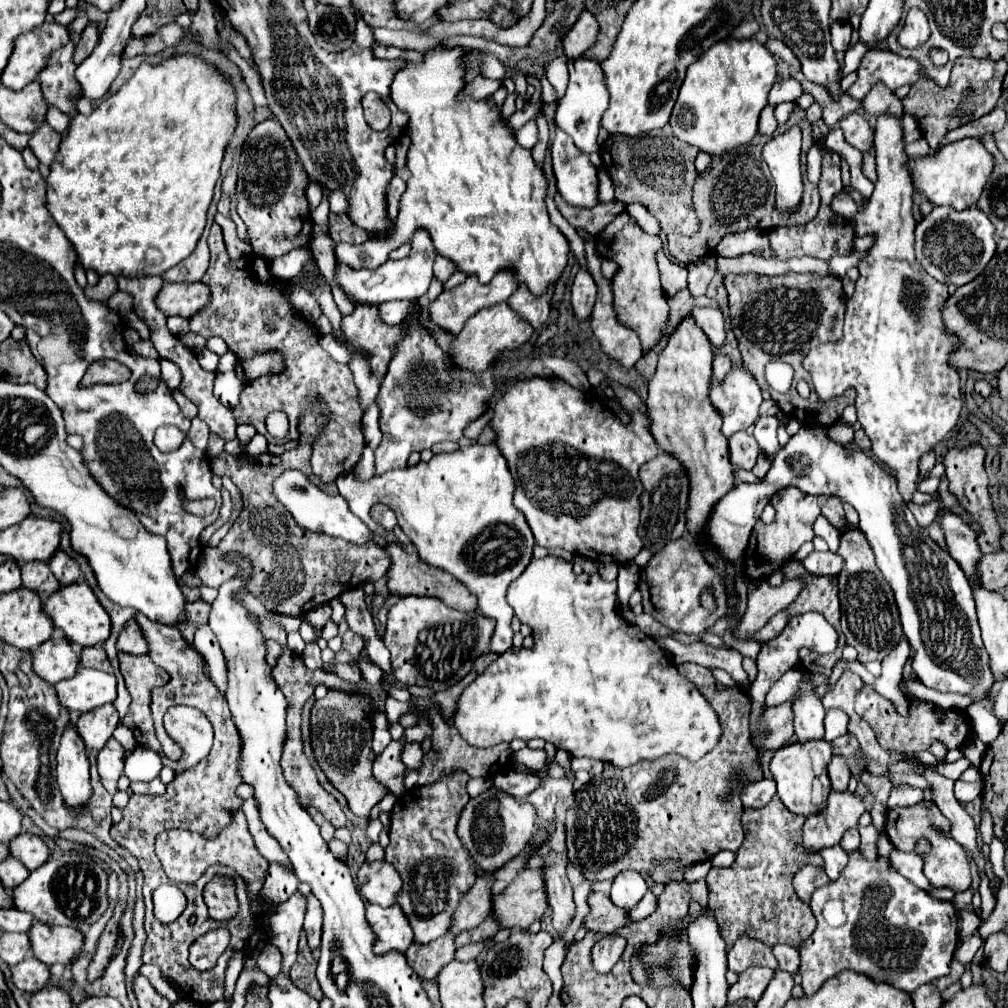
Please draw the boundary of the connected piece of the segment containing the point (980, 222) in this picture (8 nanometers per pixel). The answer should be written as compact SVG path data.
M936 206L916 226L916 258L922 268L944 284L964 286L978 278L996 252L994 226L980 208L966 208L962 212L950 206Z

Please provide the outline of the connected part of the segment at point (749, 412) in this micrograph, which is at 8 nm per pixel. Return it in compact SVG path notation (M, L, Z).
M732 368L724 382L714 382L710 390L714 408L722 414L722 434L730 438L734 432L746 430L758 418L762 392L746 368Z

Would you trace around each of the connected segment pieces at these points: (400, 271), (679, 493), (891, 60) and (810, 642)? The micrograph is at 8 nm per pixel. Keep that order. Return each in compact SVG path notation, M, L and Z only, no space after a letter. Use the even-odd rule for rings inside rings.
M418 230L412 238L412 250L406 258L402 260L394 260L394 262L386 262L382 264L378 270L352 270L344 264L338 264L336 266L336 276L338 276L338 282L340 286L344 288L344 292L352 292L348 294L350 300L356 300L356 302L364 302L364 304L382 304L386 300L416 300L420 296L426 294L432 278L434 278L434 272L432 272L432 264L434 264L434 246L432 246L432 240L426 232ZM344 278L350 278L352 280L352 286L346 286L346 280Z
M660 452L654 460L646 462L640 468L640 480L644 492L640 496L642 512L640 512L640 526L638 534L642 536L644 548L652 554L662 550L668 542L678 540L686 532L686 508L688 508L688 476L684 466L674 460L672 456Z
M868 50L856 72L858 78L848 88L848 94L856 100L862 100L876 82L884 82L890 90L896 90L898 86L912 86L918 80L928 78L918 60L902 58L890 50Z
M808 612L808 614L800 614L800 616L792 618L788 622L788 626L784 628L782 636L774 638L774 640L770 640L766 644L762 644L762 650L758 654L758 660L756 660L756 664L758 664L758 678L754 680L754 684L748 690L748 696L750 696L752 704L758 706L758 708L764 706L764 698L766 698L766 692L770 690L770 686L798 662L798 650L800 648L816 648L818 654L830 654L830 652L834 652L836 642L838 642L838 634L824 620L822 614Z

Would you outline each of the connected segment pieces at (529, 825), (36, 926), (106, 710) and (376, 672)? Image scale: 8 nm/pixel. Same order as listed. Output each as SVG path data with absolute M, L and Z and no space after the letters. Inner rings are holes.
M490 788L478 798L470 798L470 802L460 814L456 832L466 850L470 852L474 864L480 868L480 872L494 874L528 848L530 838L536 830L534 824L536 812L528 802L518 802L512 796L496 788Z
M34 922L30 932L32 954L44 964L70 964L82 946L82 934L76 928L68 926L48 926Z
M104 704L100 708L80 714L80 718L76 720L76 732L84 740L84 746L88 748L88 752L92 750L98 752L108 742L118 722L120 718L116 708L112 704Z
M358 662L360 664L360 668L366 668L364 670L364 680L366 682L370 682L370 684L380 684L382 682L382 670L376 666L376 664L372 664L372 662Z

